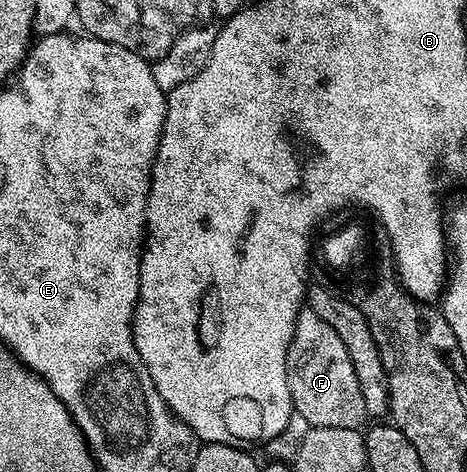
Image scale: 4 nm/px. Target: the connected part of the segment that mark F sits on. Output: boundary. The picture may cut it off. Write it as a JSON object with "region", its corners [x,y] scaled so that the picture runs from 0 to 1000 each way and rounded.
{"region":[[[660,650],[647,653],[636,669],[627,716],[619,729],[615,752],[615,811],[623,828],[627,864],[672,909],[692,905],[734,905],[737,909],[773,909],[784,898],[777,862],[777,828],[769,828],[769,803],[760,803],[760,778],[752,778],[752,752],[743,752],[743,735],[734,735],[734,718],[717,710],[717,693],[709,693],[692,676],[675,667]]]}

